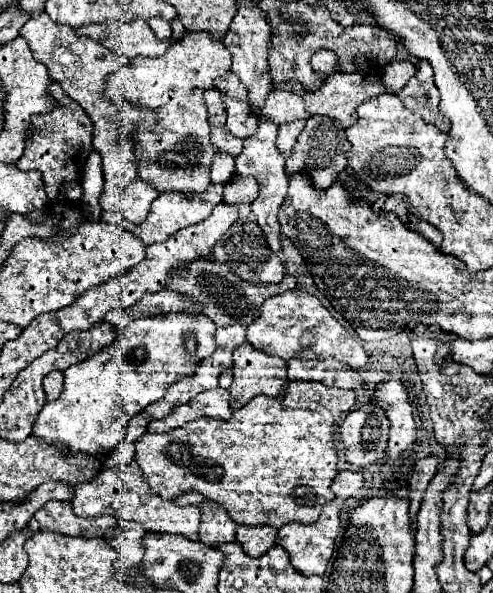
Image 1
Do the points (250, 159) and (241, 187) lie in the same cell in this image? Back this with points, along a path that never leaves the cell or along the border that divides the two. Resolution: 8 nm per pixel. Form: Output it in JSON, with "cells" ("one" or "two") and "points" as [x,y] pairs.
{"cells":"two","points":[[236,173],[239,176],[251,177],[252,179],[255,179],[258,182],[258,196],[257,198],[255,198],[255,201],[251,204],[253,220]]}

